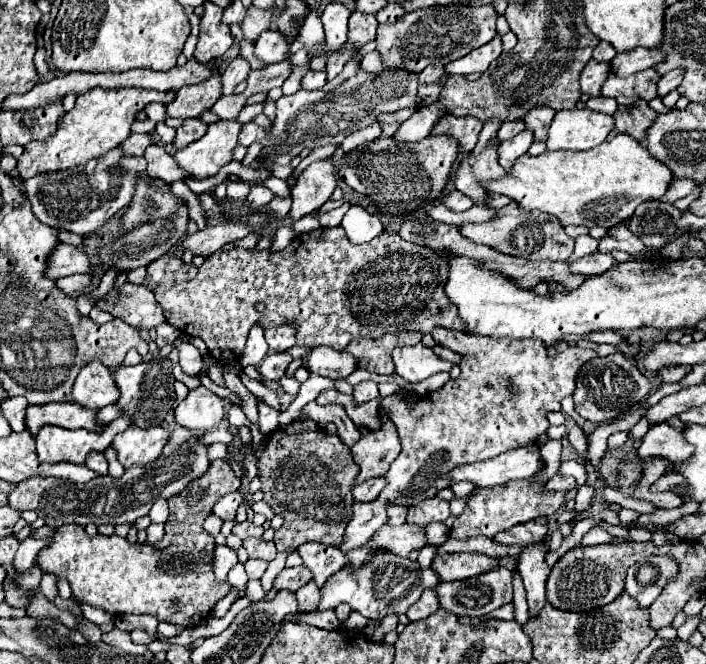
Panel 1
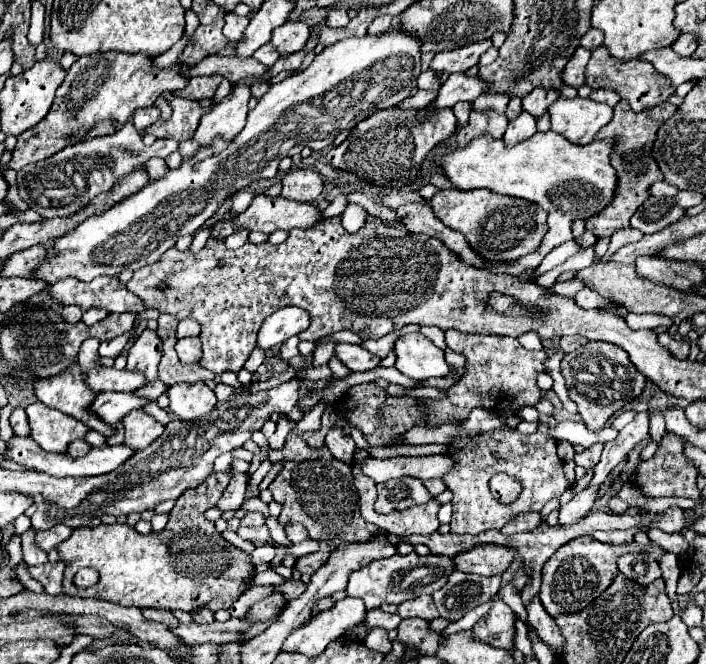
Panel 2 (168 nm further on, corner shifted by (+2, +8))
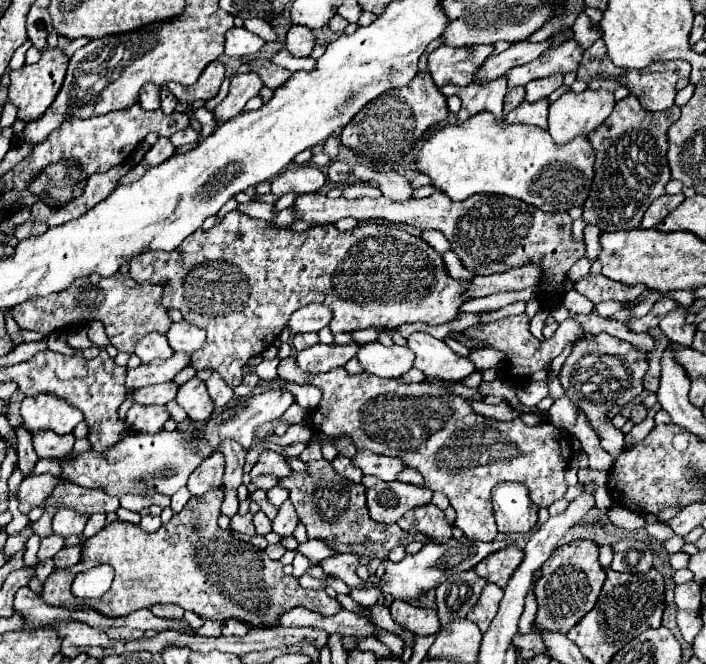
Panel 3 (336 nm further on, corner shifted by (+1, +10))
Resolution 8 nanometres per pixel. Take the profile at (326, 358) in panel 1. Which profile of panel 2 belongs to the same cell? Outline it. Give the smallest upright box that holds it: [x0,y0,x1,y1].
[333,342,379,372]

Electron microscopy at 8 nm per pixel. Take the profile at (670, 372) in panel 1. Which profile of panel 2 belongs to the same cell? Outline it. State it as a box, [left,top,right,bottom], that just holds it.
[659,332,689,360]

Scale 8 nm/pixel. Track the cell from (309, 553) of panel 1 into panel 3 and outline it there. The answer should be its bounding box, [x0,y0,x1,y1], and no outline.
[272,500,298,536]

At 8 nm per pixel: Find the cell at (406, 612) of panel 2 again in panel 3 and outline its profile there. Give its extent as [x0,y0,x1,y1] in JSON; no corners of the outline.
[390,600,440,636]

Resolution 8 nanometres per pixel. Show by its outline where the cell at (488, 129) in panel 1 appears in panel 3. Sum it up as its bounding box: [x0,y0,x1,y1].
[508,38,582,88]

